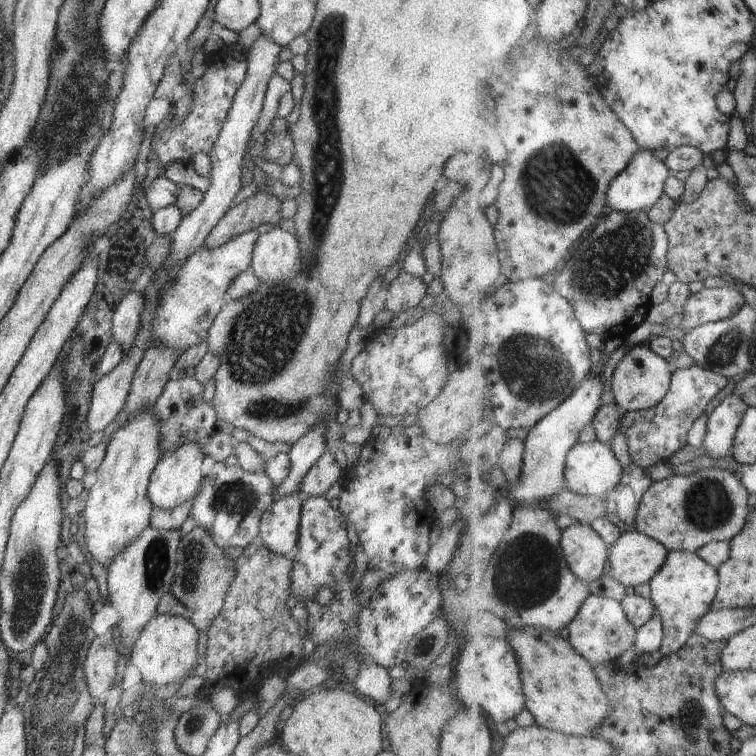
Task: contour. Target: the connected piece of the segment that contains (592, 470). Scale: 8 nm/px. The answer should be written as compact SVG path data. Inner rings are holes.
M600 439L578 443L567 458L567 484L581 495L606 497L623 482L624 474L619 456Z

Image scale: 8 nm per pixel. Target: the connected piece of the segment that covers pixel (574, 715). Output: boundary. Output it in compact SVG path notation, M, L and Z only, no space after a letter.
M520 628L510 640L512 646L516 646L516 652L520 652L518 660L524 660L524 690L528 696L528 710L532 710L538 724L564 732L568 736L588 737L596 734L598 728L611 716L612 709L595 665L583 653L578 652L569 639L562 638L558 631L550 628Z

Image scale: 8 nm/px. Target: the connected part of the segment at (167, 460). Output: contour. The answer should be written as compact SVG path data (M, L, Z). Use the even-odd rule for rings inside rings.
M186 442L174 454L159 458L147 486L148 498L152 505L162 508L162 510L172 510L172 508L180 506L182 502L192 500L201 487L203 476L200 466L204 462L204 458L204 452L194 442Z

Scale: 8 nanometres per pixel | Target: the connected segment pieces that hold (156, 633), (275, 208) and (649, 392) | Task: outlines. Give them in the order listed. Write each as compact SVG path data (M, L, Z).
M156 614L140 632L140 636L132 648L129 662L138 668L142 682L153 688L180 684L190 676L192 668L197 664L196 660L199 656L196 651L198 634L199 632L189 619Z
M268 190L250 195L240 204L226 211L220 222L209 232L204 246L208 250L226 246L230 240L244 232L254 231L261 224L280 224L281 200Z
M635 345L628 351L612 378L612 390L617 404L626 412L645 411L656 408L671 391L675 368L670 368L668 360L651 347Z

